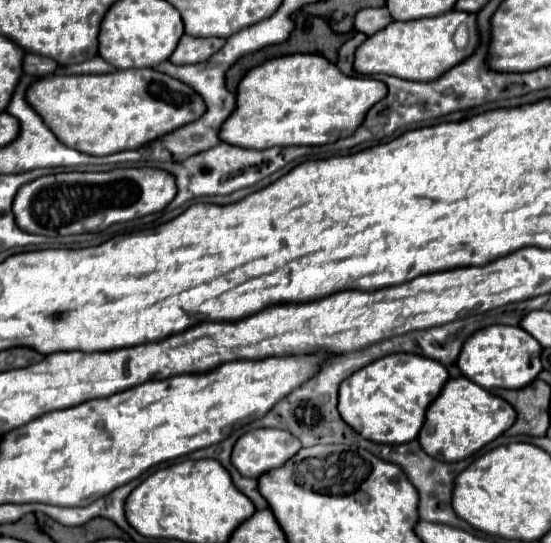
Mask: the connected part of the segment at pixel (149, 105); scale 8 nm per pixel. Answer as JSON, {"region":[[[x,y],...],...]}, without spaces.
{"region":[[[127,69],[107,75],[49,75],[29,87],[27,101],[61,143],[87,155],[139,149],[207,111],[197,91],[155,69]]]}

